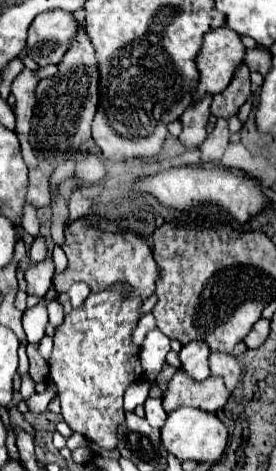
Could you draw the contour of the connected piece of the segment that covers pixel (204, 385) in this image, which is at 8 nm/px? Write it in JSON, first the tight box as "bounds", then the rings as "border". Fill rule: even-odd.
{"bounds":[162,370,230,414],"border":[[[178,370],[162,392],[162,406],[166,412],[172,412],[180,406],[190,406],[214,414],[226,404],[228,396],[230,392],[224,388],[222,378],[210,376],[202,382],[194,382],[182,370]]]}

